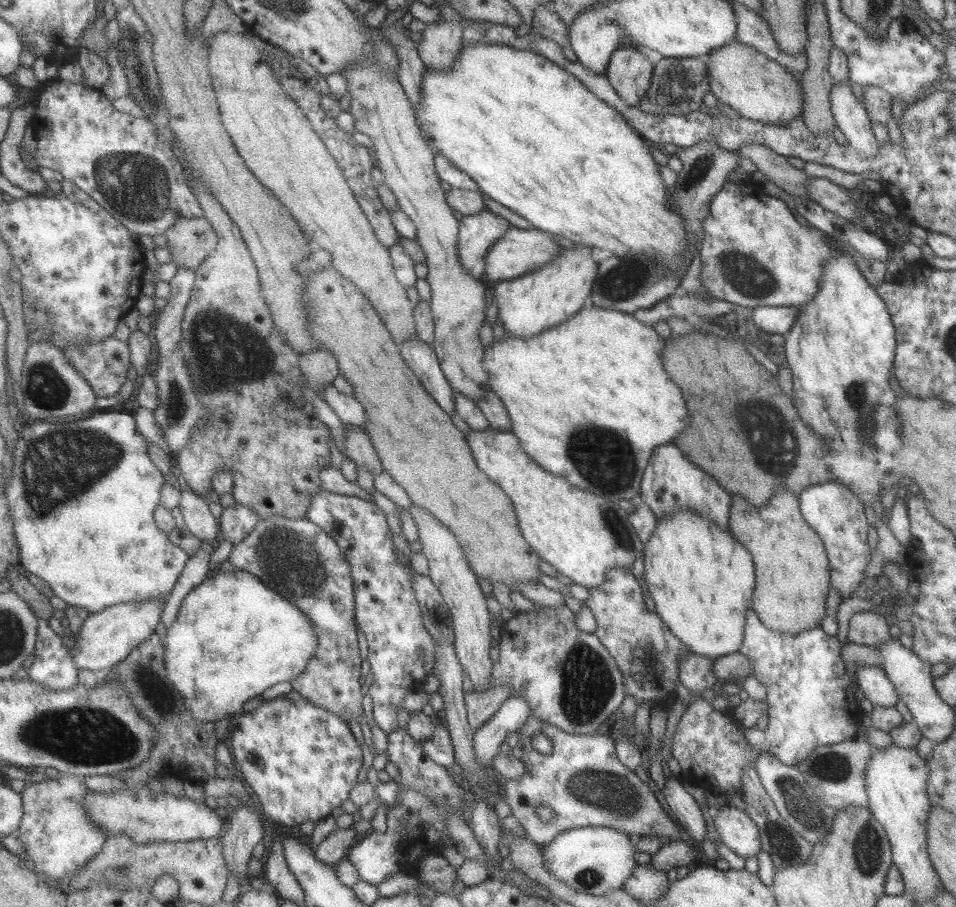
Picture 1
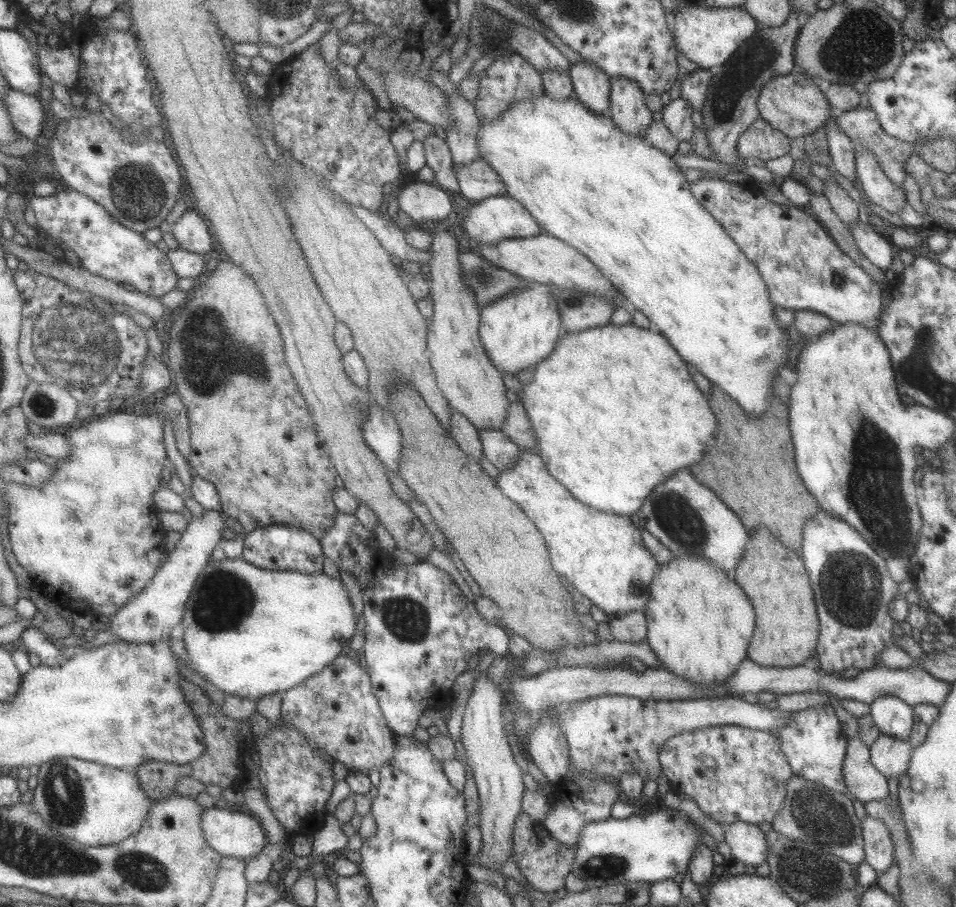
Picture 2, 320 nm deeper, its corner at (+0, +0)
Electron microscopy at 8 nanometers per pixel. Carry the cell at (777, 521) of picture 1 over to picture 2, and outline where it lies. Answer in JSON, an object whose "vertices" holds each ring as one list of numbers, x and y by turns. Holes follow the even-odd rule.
{"vertices":[[760,526,749,533,743,556,738,560,732,578,749,599,755,613,747,658,769,668,809,664,819,636,819,621,800,551,787,550,779,539]]}

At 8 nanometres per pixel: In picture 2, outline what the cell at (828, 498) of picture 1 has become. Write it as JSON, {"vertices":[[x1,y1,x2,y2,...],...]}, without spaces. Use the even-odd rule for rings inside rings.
{"vertices":[[822,510,806,520,800,554,812,588,819,621,819,636,814,648,819,669,837,675,849,666,854,666,859,671,874,666,878,654,892,644,893,624,896,621,891,618,888,605,897,597,897,583,888,575,886,560,883,560,854,528]]}

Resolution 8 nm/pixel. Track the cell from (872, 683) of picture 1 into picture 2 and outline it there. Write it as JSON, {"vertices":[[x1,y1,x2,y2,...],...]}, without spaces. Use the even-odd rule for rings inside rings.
{"vertices":[[884,694,868,704,872,722,880,734,908,740,913,723,913,709,902,700]]}

